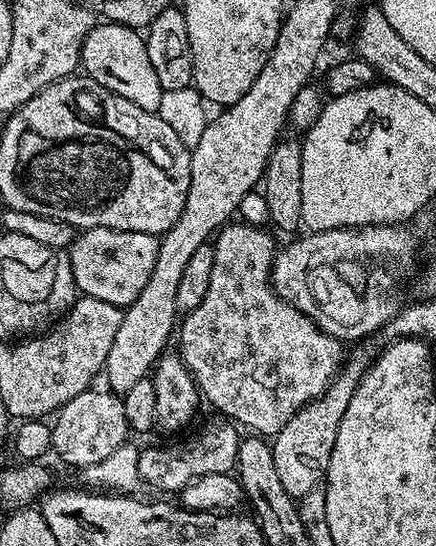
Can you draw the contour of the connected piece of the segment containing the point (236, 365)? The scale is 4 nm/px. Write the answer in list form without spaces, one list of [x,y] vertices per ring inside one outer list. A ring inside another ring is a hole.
[[[231,222],[218,229],[213,240],[215,252],[209,290],[184,320],[182,317],[179,335],[183,342],[181,355],[206,403],[208,400],[219,411],[216,413],[234,420],[236,425],[271,438],[307,403],[323,395],[340,370],[345,350],[340,341],[322,332],[272,288],[271,267],[277,260],[277,251],[275,240],[267,231],[266,227],[254,228],[242,222]]]

